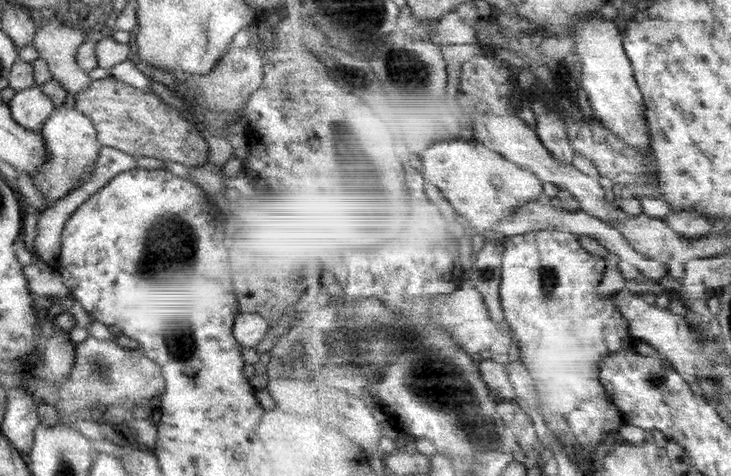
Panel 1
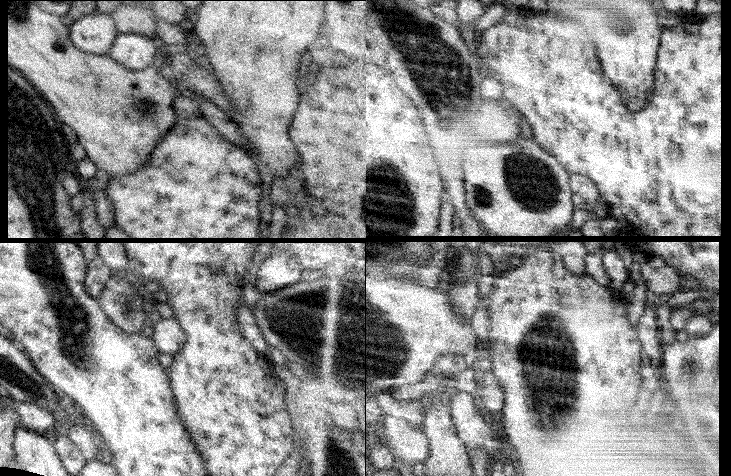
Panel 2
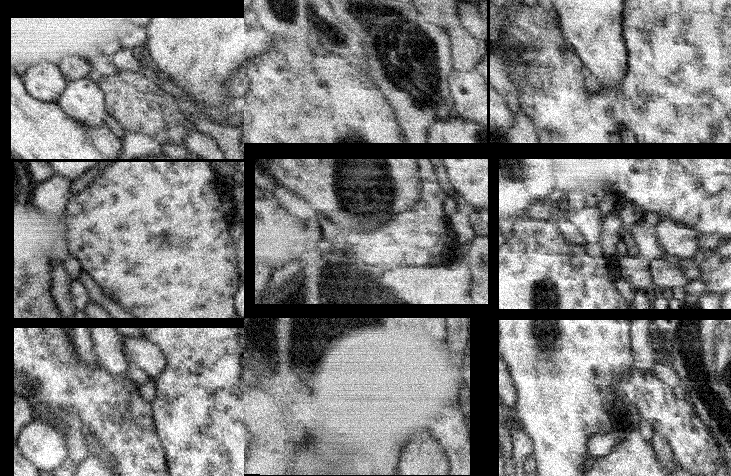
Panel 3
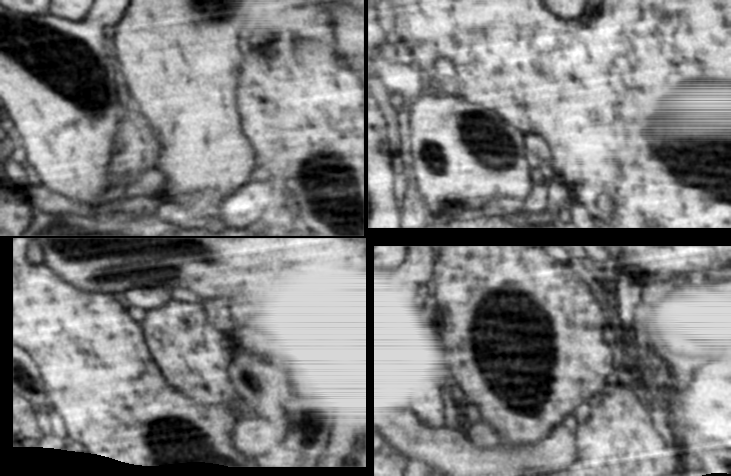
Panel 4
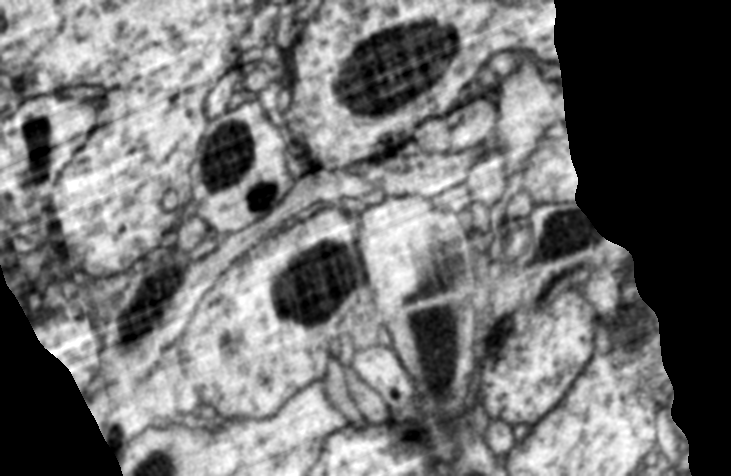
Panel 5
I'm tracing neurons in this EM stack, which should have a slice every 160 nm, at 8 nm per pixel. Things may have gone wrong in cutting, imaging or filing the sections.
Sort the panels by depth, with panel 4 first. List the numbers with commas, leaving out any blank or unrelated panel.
4, 5, 2, 3, 1

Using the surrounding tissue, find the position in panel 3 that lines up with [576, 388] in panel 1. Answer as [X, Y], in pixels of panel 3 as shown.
[568, 390]

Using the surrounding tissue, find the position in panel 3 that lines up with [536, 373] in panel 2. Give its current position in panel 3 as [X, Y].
[533, 357]

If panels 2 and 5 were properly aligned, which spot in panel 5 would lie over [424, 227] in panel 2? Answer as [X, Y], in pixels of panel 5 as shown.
[306, 241]

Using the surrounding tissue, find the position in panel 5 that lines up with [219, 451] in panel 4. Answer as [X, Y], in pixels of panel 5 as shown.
[617, 300]

